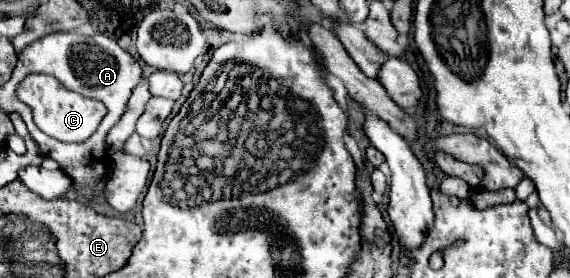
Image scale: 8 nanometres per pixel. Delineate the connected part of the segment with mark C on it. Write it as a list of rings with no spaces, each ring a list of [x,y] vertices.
[[[28,75],[18,85],[18,97],[30,105],[34,113],[34,123],[50,137],[66,143],[80,143],[90,139],[90,135],[96,131],[98,123],[106,115],[106,107],[98,103],[96,99],[86,99],[74,91],[66,91],[54,77],[50,75]]]

